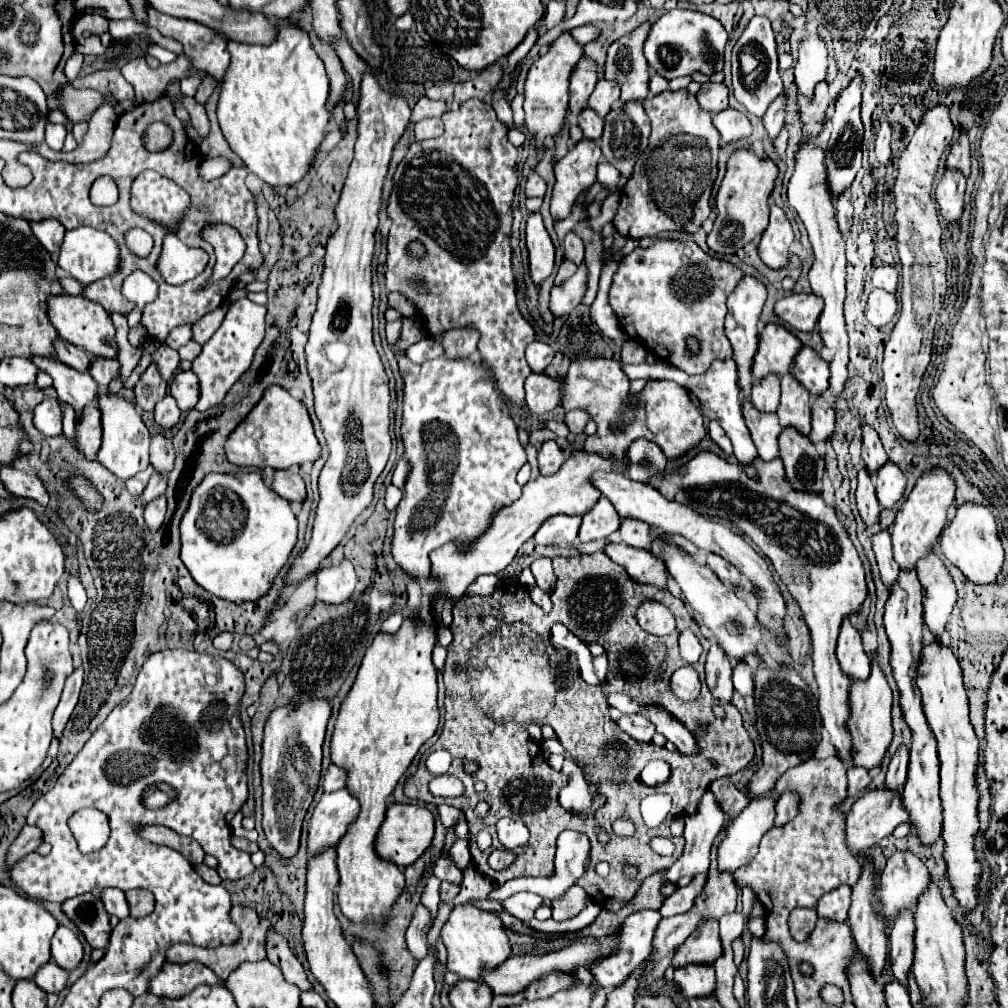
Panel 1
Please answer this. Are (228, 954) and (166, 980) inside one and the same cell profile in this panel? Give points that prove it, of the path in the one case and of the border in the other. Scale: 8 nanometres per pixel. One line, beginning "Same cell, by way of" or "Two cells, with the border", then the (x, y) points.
Two cells, with the border (166, 961), (173, 963), (196, 961), (202, 963), (209, 969), (212, 969), (215, 975), (219, 976), (219, 979), (225, 981)

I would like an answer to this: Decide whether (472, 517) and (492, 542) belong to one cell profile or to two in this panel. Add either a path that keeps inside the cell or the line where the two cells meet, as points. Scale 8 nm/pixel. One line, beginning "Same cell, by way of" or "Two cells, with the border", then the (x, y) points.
Two cells, with the border (463, 550), (470, 546), (472, 542), (475, 542), (475, 539), (482, 538), (490, 530), (495, 515), (502, 510)

